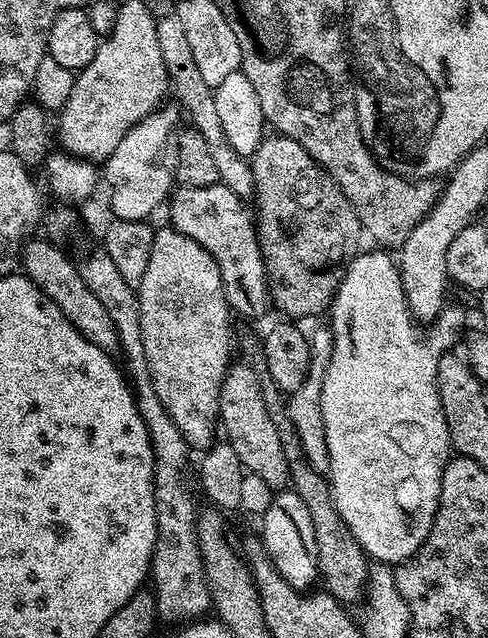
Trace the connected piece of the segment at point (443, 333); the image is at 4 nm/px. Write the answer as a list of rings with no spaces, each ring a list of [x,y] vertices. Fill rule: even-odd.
[[[375,250],[376,252],[364,252],[351,257],[350,263],[345,267],[344,277],[340,279],[340,285],[336,296],[330,305],[330,327],[332,330],[332,353],[330,354],[330,366],[326,370],[326,378],[322,382],[322,422],[324,423],[324,437],[326,438],[326,450],[328,451],[328,483],[332,485],[332,501],[342,514],[342,520],[346,526],[350,526],[350,534],[358,538],[364,555],[384,566],[399,566],[405,560],[409,560],[421,546],[432,529],[432,523],[436,517],[436,511],[440,509],[440,487],[442,486],[442,474],[444,467],[450,459],[450,441],[448,427],[442,410],[442,402],[438,394],[438,362],[442,357],[449,355],[456,343],[461,343],[466,329],[469,327],[468,316],[460,308],[445,306],[436,315],[435,320],[427,326],[421,326],[412,316],[408,308],[406,294],[402,288],[402,278],[397,261],[392,260],[387,251]]]

